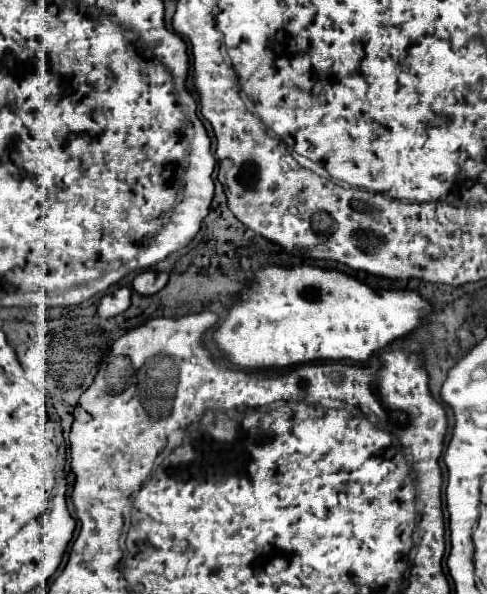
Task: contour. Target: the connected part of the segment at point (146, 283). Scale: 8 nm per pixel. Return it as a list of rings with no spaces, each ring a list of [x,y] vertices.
[[[144,270],[140,272],[134,282],[132,282],[132,288],[142,294],[142,296],[152,296],[156,292],[160,292],[168,282],[168,274],[164,272],[154,272],[154,270]]]

